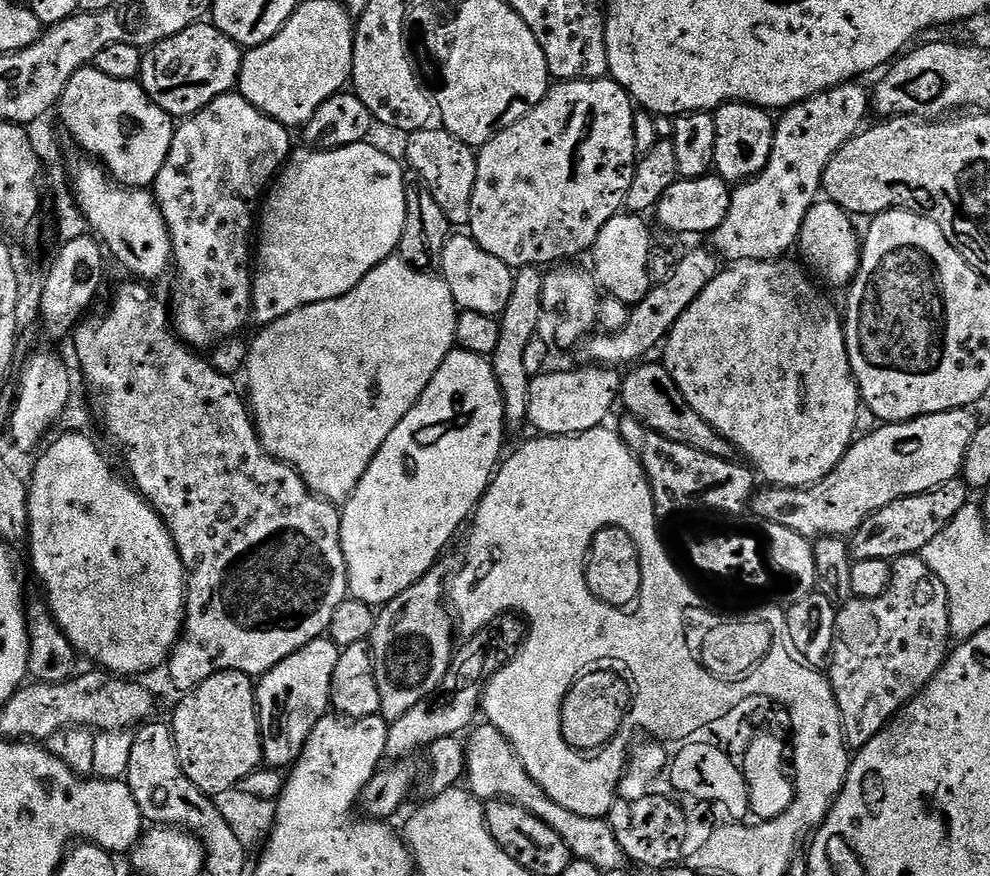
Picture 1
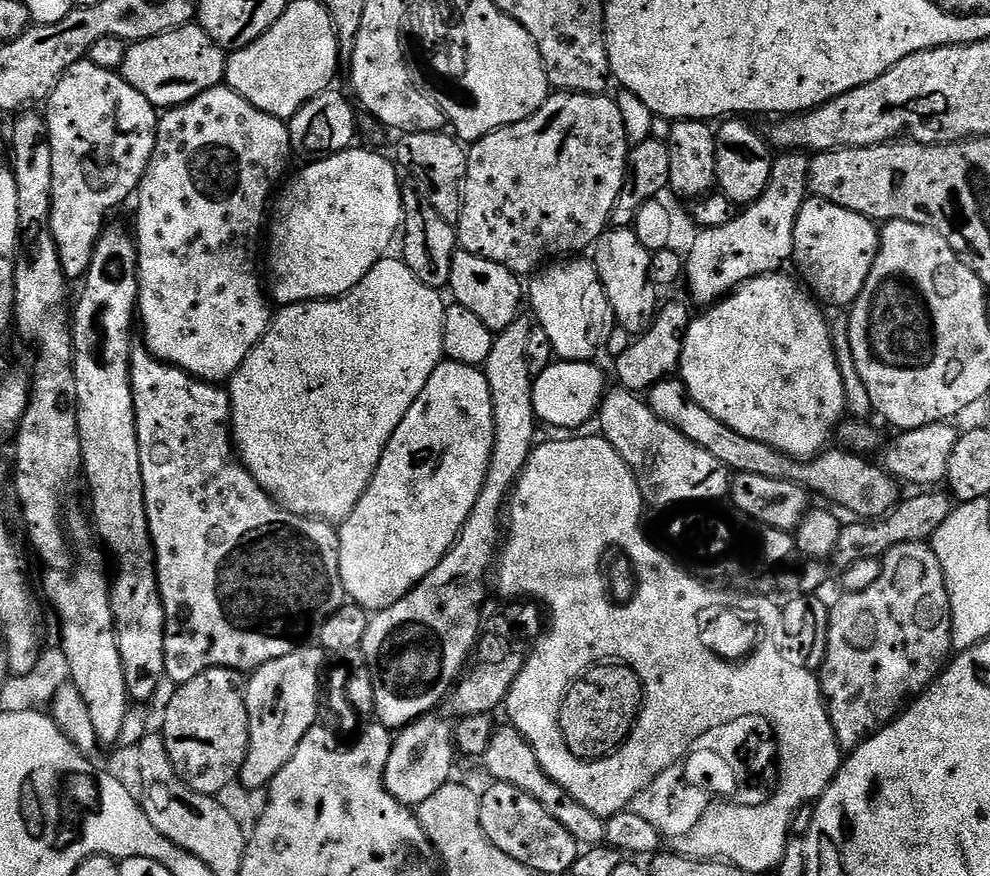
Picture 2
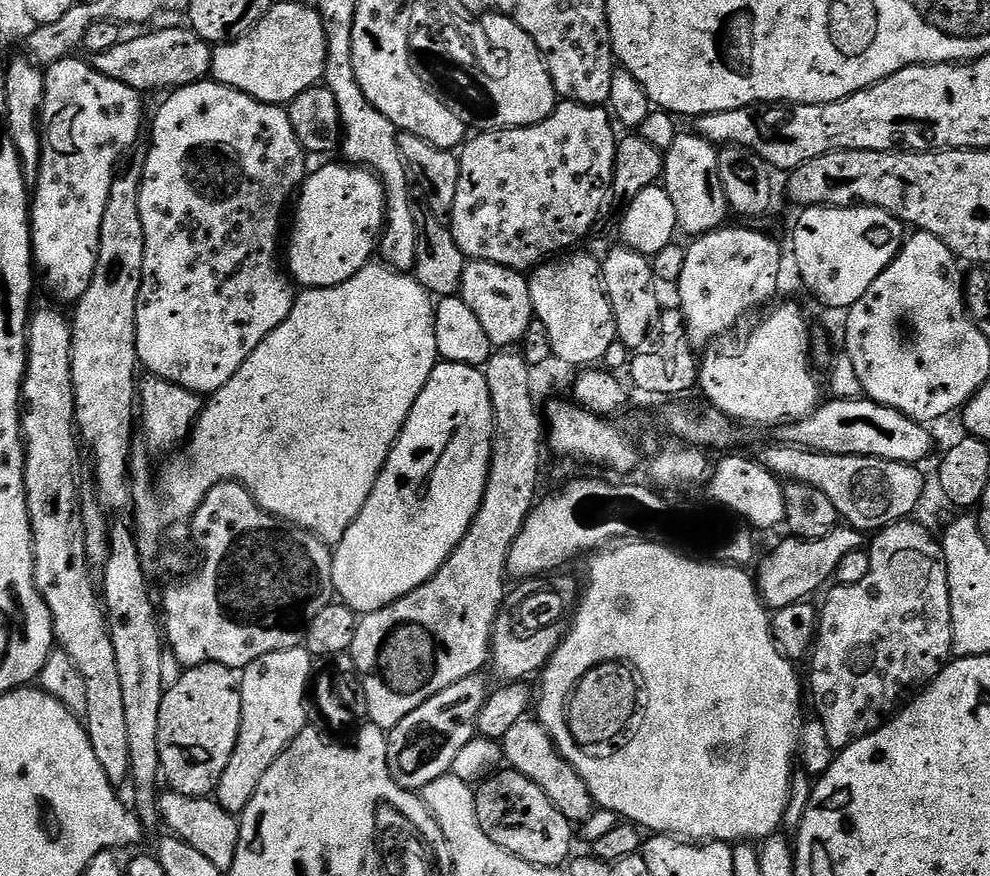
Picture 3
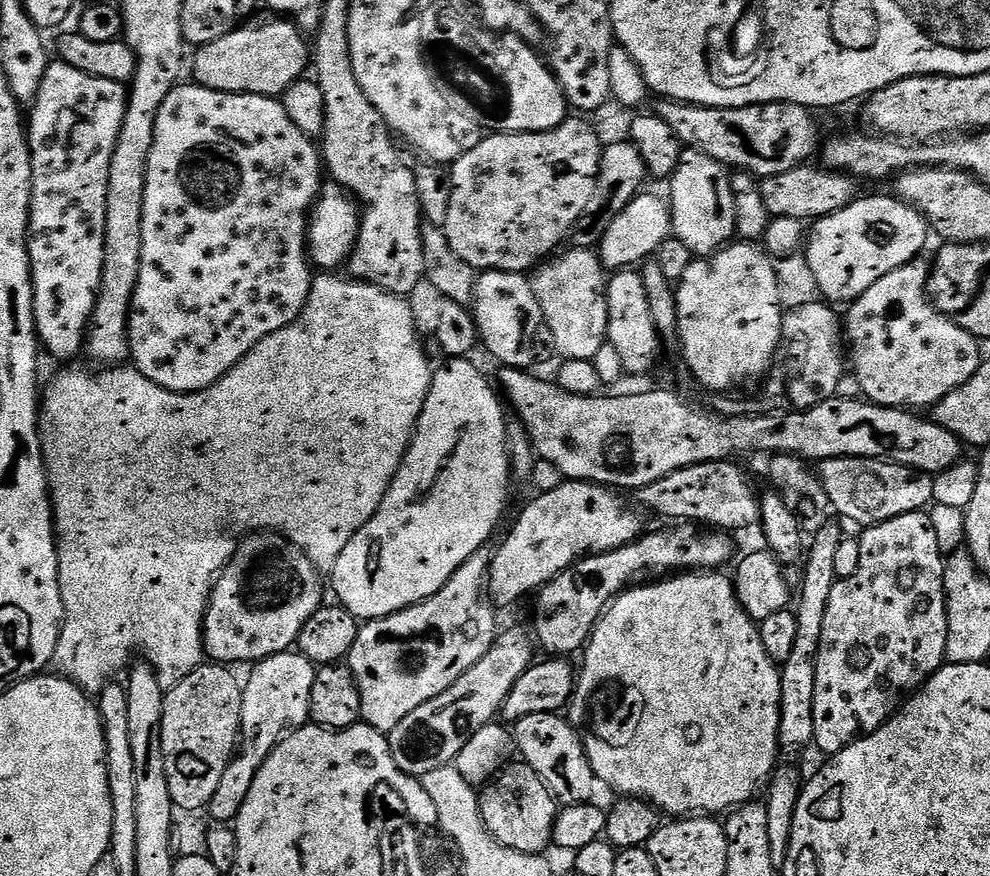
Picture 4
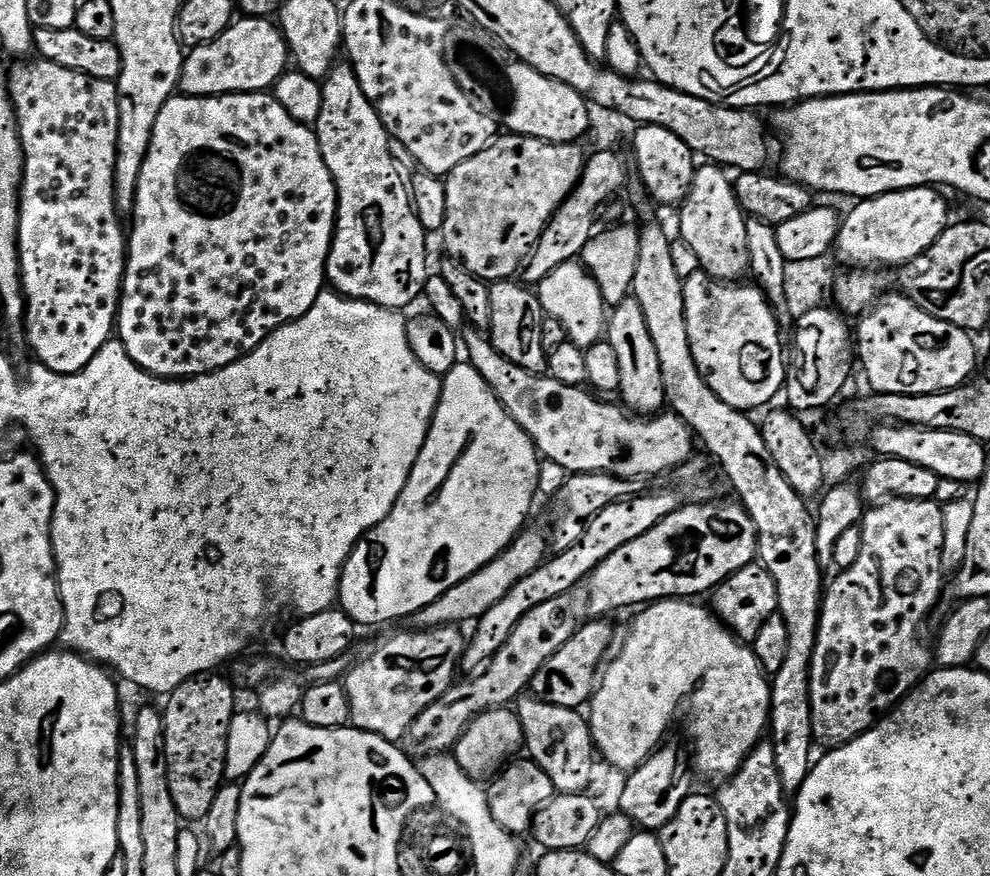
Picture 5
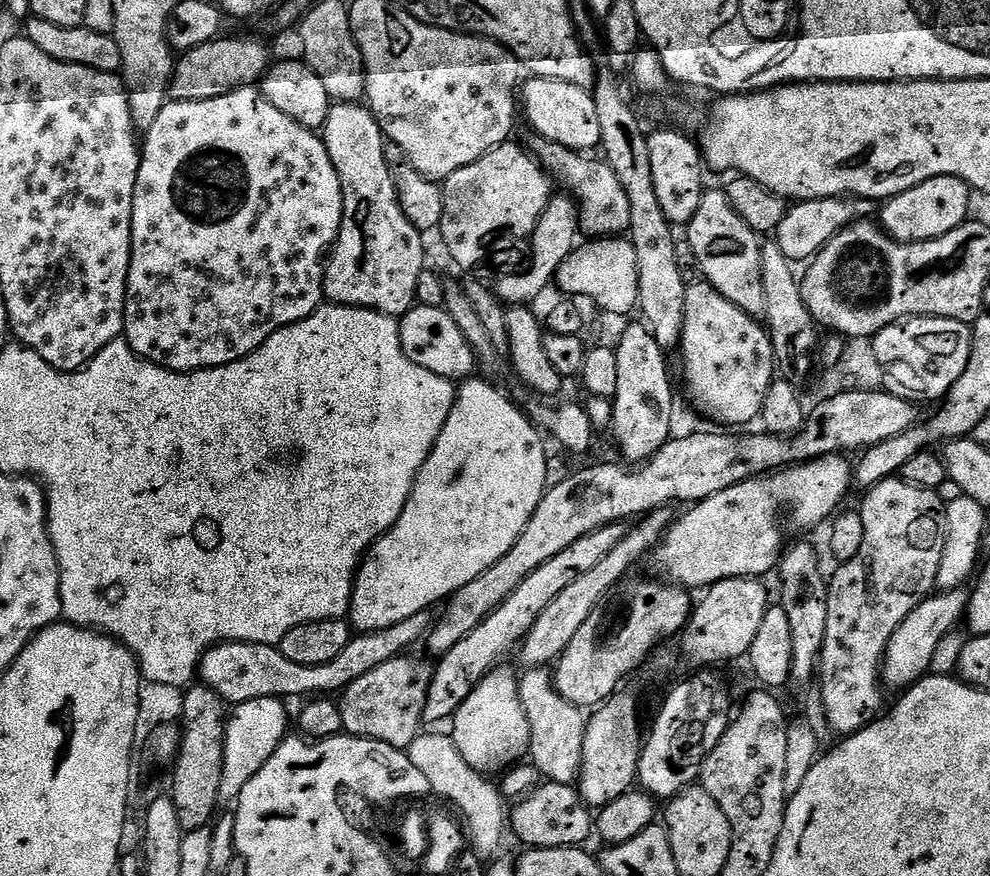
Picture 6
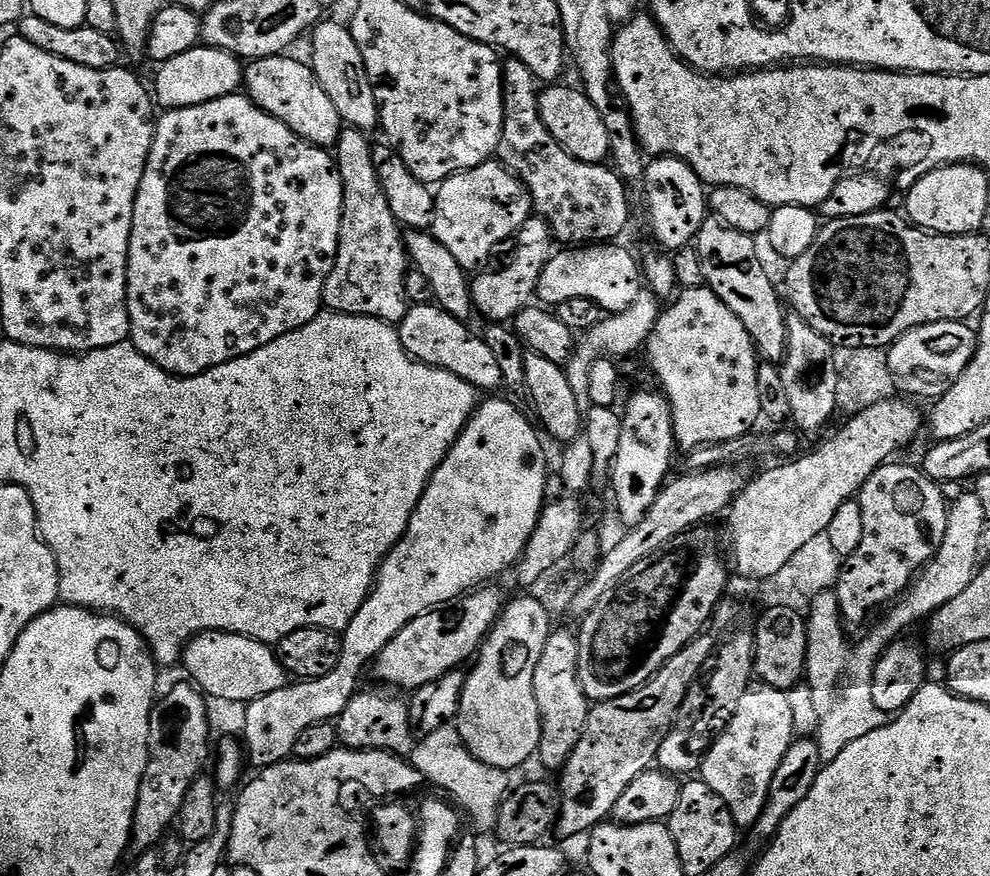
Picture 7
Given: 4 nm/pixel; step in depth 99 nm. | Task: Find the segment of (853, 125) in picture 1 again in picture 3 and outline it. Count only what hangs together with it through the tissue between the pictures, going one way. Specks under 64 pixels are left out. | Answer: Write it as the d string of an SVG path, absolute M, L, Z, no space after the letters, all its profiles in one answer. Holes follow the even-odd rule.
M725 226L695 237L686 249L678 283L678 307L684 315L689 342L694 349L707 349L711 340L726 335L747 312L762 307L767 300L777 299L782 247L766 233Z

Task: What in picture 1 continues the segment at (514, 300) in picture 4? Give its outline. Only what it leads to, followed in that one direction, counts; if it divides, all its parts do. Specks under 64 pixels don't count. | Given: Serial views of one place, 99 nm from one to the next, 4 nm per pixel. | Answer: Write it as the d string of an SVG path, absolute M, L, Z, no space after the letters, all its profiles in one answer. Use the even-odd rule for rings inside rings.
M449 235L438 265L443 280L450 286L452 301L457 309L500 318L514 289L514 269L506 266L506 262L494 258L494 254L486 254L486 250L482 250L482 246L478 246L478 242L471 235L463 235Z

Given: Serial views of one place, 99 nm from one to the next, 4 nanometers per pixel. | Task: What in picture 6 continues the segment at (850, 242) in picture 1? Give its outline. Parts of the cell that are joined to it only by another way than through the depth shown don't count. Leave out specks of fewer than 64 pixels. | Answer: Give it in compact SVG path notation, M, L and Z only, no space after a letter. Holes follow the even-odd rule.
M935 176L887 201L881 207L884 209L880 212L878 224L892 239L901 242L937 240L969 219L971 196L972 192L964 180L953 176Z

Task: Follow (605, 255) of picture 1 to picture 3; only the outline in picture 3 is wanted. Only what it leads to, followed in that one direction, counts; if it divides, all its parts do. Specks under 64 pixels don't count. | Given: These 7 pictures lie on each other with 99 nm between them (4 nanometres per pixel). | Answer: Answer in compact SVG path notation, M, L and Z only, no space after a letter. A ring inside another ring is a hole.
M617 246L609 250L608 257L603 257L602 265L613 321L617 323L616 338L629 350L643 349L647 345L644 343L653 339L662 311L660 296L656 293L658 281L653 272L653 261L634 250Z

